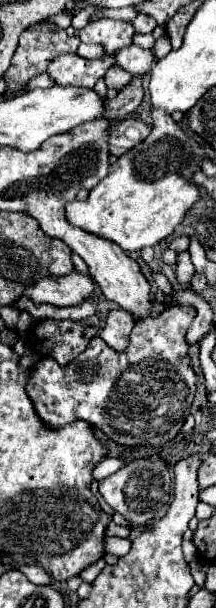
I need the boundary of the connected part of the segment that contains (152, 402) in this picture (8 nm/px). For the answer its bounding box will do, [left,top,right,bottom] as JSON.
[28,305,196,447]

